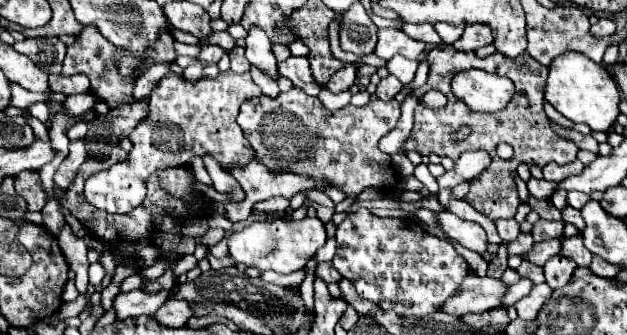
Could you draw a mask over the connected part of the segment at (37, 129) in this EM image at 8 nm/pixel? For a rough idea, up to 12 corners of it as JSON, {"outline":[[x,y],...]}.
{"outline":[[24,115],[33,129],[35,138],[49,140],[48,128],[44,123]]}

